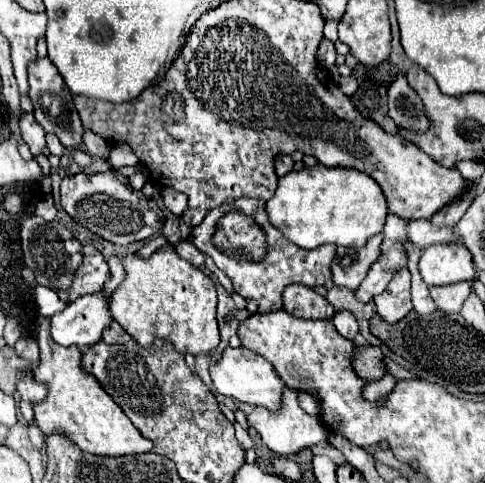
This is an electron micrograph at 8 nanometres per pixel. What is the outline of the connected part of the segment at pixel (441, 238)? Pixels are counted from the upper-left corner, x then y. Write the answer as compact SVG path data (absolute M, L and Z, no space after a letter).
M410 220L408 222L408 238L422 250L430 244L456 242L452 228L446 228L446 226L438 228L430 220Z

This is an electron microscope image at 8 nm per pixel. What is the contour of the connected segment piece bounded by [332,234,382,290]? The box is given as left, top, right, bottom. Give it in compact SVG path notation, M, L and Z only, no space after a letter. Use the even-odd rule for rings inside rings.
M382 234L372 236L366 246L362 248L344 248L340 246L336 252L336 258L332 262L332 280L336 286L346 286L350 290L356 290L364 276L370 270L370 264L374 264L380 256L380 244Z

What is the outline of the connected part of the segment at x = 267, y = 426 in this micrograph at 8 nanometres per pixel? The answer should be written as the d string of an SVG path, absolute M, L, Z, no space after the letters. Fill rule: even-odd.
M284 388L284 408L280 412L268 412L266 408L254 408L248 416L250 426L262 436L262 442L280 456L292 456L300 452L302 448L310 448L322 440L326 440L328 432L320 428L320 418L306 414L298 404L298 392L292 392L292 388Z

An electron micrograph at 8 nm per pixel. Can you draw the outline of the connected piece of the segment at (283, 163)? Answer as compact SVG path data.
M286 154L276 156L276 174L278 174L278 176L288 174L292 168L294 168L294 160L292 160L290 156L286 156Z

